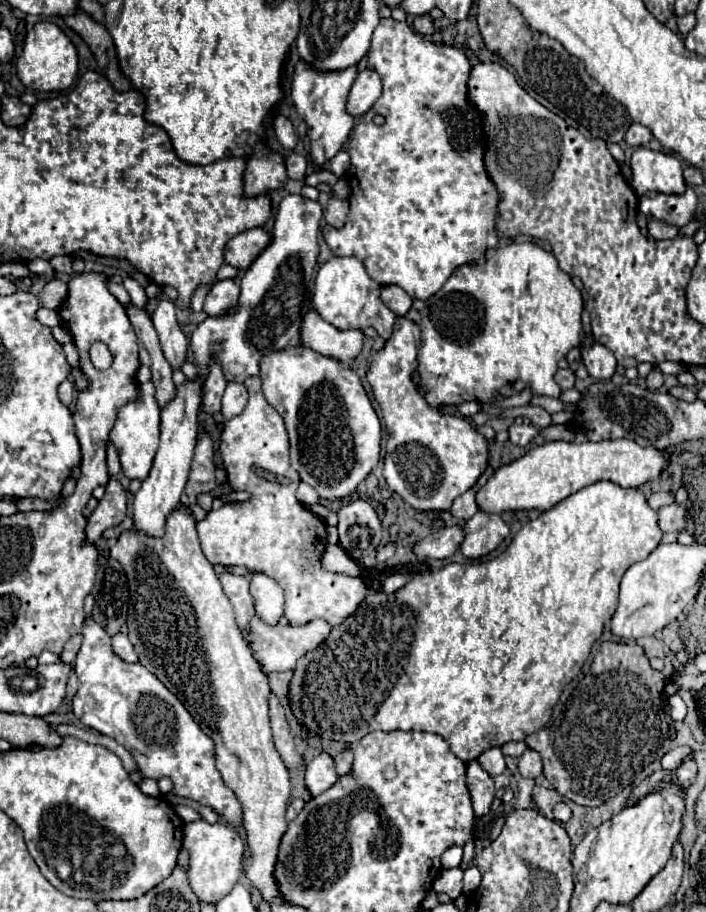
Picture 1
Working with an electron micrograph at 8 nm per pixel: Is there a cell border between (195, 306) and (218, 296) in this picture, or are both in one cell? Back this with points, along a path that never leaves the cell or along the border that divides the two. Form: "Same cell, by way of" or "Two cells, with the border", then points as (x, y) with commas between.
Two cells, with the border (204, 310), (204, 302), (206, 301), (206, 296), (208, 295), (208, 292), (210, 292), (210, 290), (212, 289), (211, 285)

